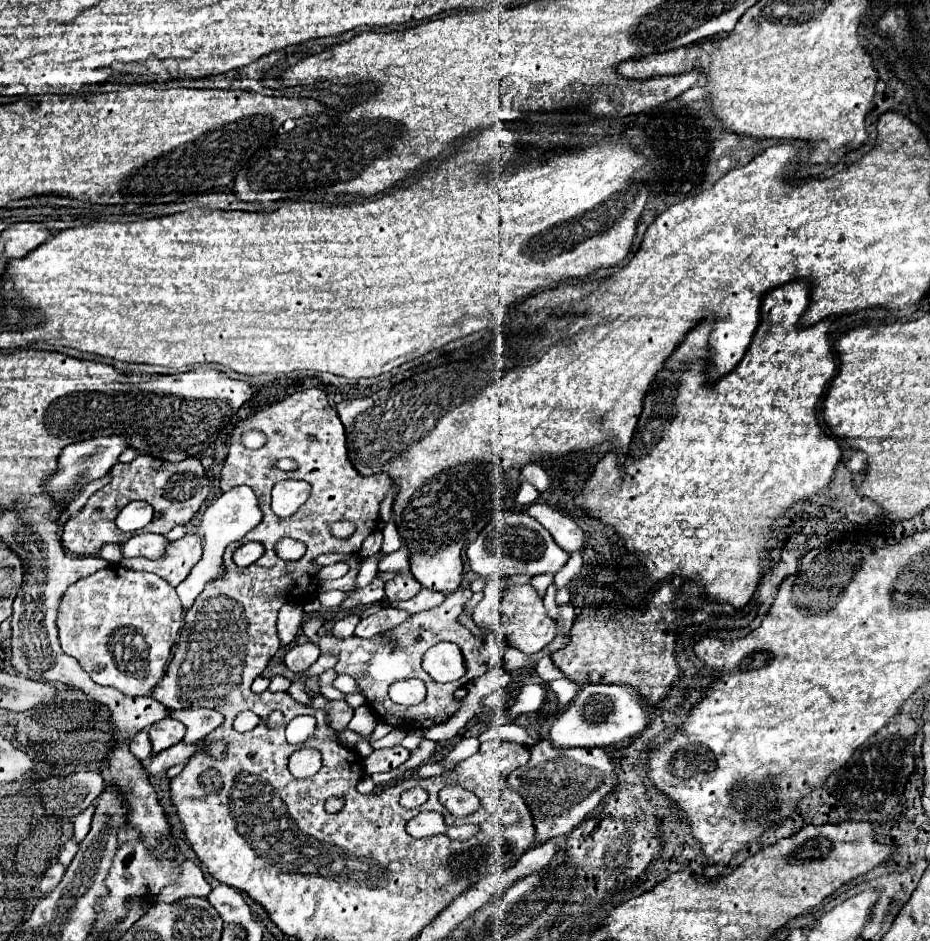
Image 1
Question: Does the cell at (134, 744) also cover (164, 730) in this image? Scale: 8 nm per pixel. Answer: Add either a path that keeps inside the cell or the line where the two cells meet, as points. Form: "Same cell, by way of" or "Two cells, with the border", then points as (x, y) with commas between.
Two cells, with the border (147, 729), (149, 737), (151, 738), (151, 745), (153, 748), (152, 754)

